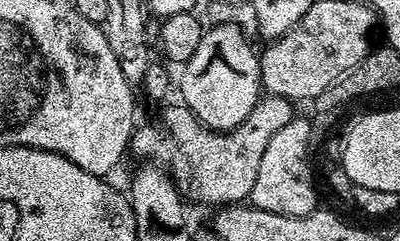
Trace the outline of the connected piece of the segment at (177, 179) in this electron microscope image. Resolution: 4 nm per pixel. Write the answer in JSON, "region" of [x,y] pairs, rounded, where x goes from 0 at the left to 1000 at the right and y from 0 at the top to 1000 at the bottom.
{"region":[[[665,394],[648,407],[645,432],[578,544],[535,544],[515,527],[490,490],[468,444],[443,436],[425,444],[405,477],[405,527],[375,510],[368,527],[348,523],[325,577],[323,622],[335,627],[355,668],[383,668],[425,714],[448,793],[475,809],[495,842],[535,842],[533,851],[595,851],[623,830],[630,768],[640,768],[640,718],[650,701],[650,668],[660,651],[660,618],[670,618],[670,585],[685,556],[710,535],[740,485],[738,432],[710,402]]]}

